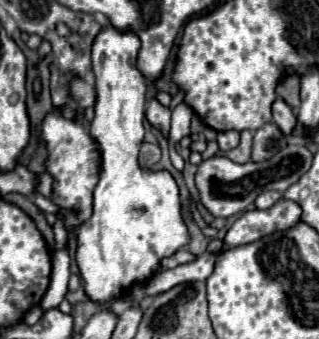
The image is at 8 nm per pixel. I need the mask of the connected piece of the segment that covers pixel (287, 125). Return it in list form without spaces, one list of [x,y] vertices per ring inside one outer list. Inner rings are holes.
[[[276,99],[274,105],[272,105],[272,115],[274,115],[274,123],[282,129],[282,133],[290,135],[290,129],[294,129],[294,125],[298,123],[296,121],[296,115],[294,111],[282,101],[282,99]]]

